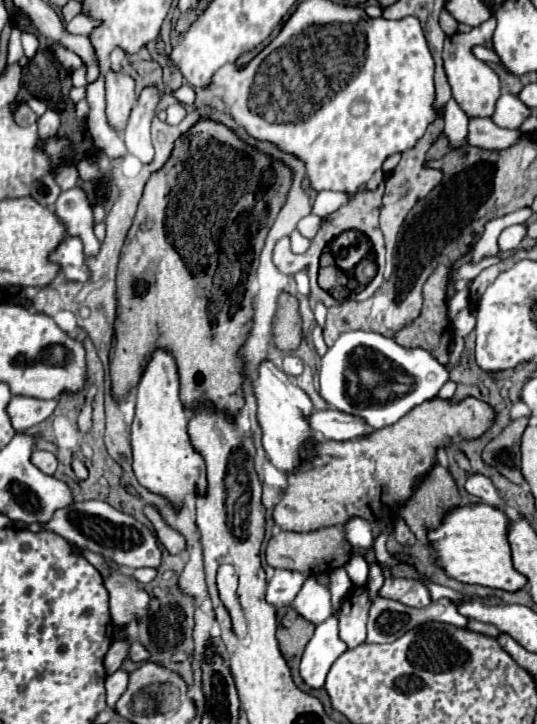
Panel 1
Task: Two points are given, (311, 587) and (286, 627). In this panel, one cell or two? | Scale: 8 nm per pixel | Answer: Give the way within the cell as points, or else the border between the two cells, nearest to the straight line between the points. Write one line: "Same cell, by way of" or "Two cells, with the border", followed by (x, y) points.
Two cells, with the border (291, 604), (292, 607), (301, 616), (303, 616), (303, 618), (305, 618), (305, 620), (309, 620), (311, 624), (316, 625)

